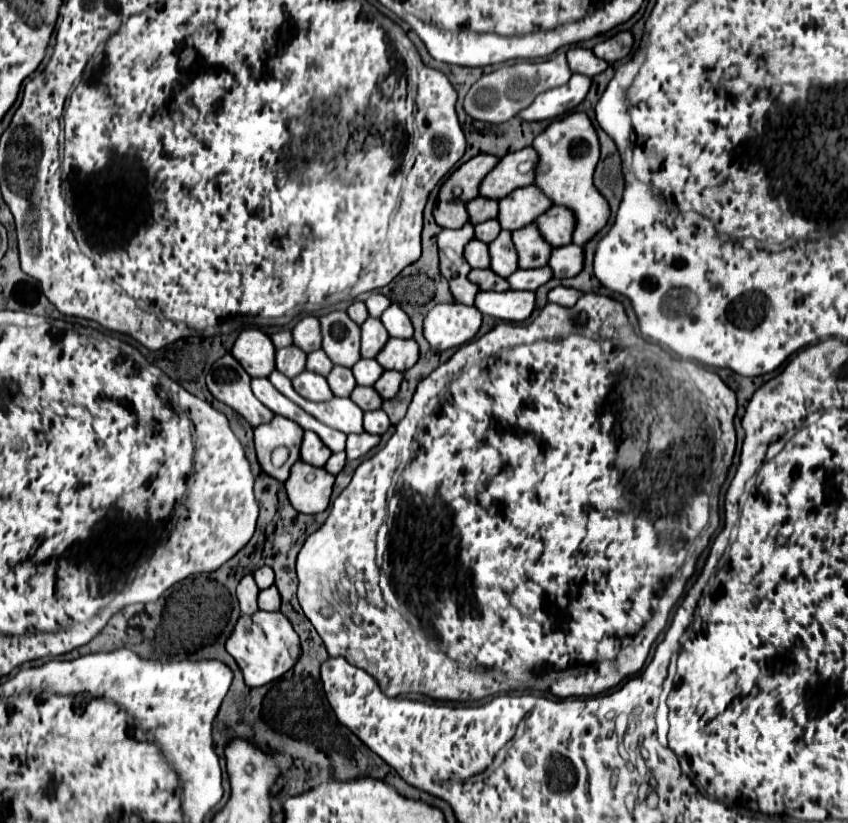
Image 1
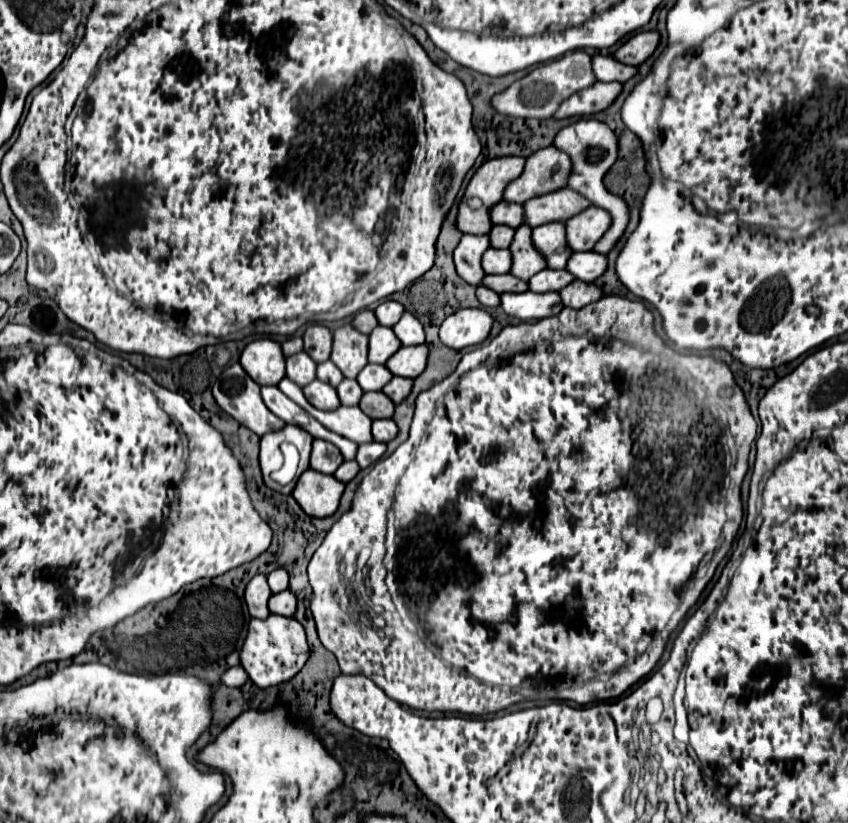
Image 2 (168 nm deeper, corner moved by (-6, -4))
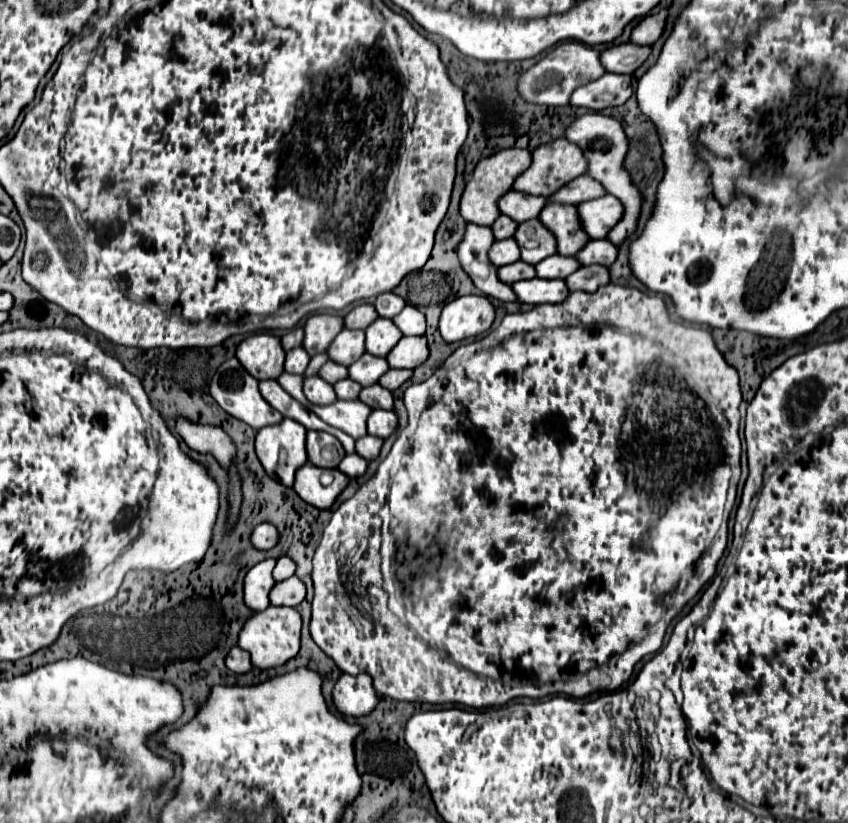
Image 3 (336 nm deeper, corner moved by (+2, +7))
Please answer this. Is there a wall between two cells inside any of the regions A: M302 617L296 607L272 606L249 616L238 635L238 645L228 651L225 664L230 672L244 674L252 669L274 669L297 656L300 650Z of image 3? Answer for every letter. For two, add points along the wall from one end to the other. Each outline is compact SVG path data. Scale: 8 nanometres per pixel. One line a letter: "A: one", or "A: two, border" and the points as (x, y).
A: two, border (238, 646), (249, 655), (250, 663), (254, 667)

